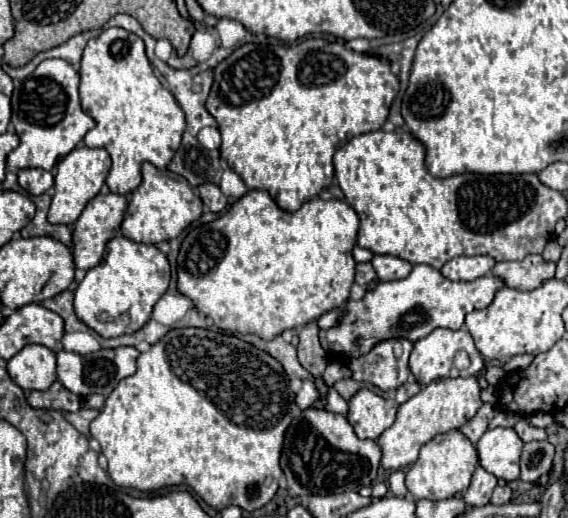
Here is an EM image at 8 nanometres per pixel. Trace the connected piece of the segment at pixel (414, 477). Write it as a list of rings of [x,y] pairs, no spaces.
[[[454,429],[448,433],[436,435],[432,441],[428,441],[422,447],[418,461],[406,473],[406,487],[414,499],[428,499],[428,497],[432,497],[434,501],[448,499],[468,489],[476,467],[478,467],[476,445],[458,429]]]

